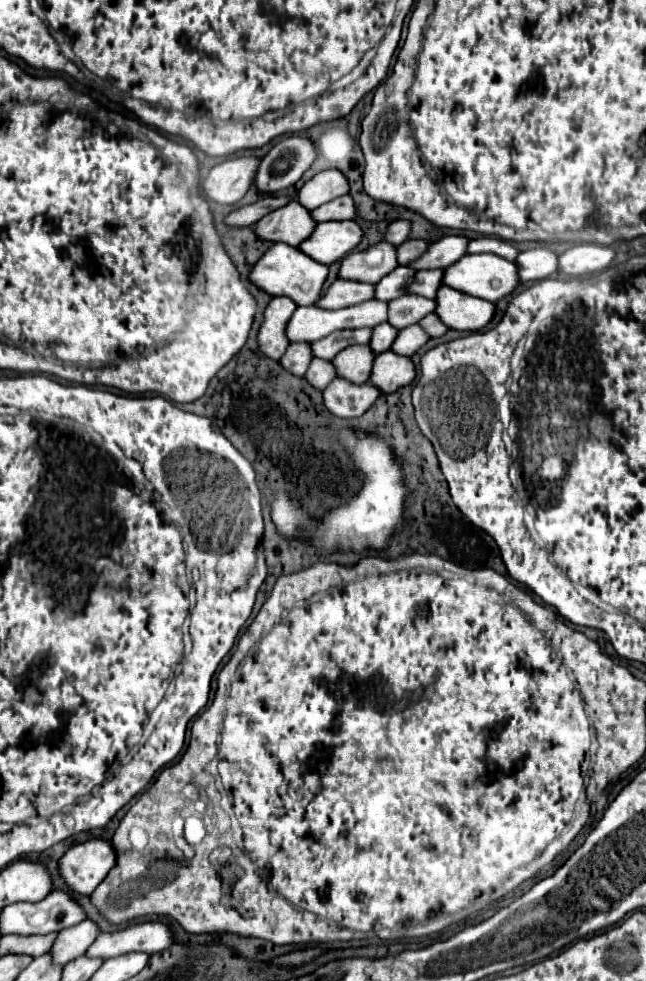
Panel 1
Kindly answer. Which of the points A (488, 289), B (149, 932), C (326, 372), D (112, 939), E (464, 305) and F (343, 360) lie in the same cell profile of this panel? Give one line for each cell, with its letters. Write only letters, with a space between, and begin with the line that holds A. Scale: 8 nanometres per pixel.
A
B D
C
E
F

